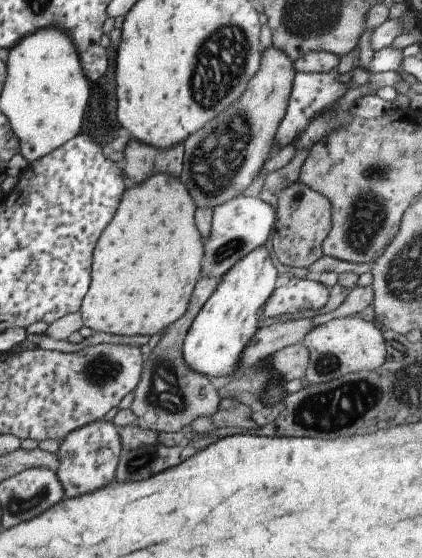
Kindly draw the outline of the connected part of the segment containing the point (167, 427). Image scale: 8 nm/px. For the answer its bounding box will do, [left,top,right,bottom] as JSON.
[128,277,221,433]

